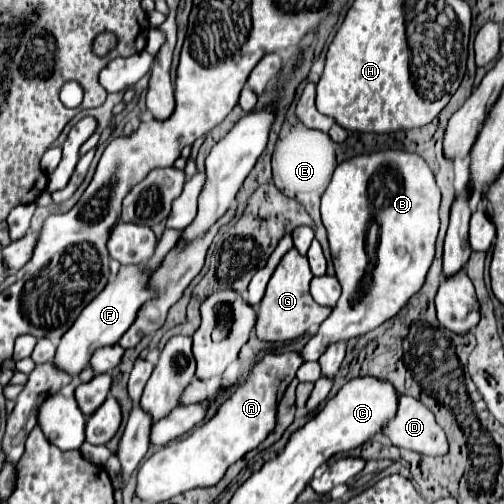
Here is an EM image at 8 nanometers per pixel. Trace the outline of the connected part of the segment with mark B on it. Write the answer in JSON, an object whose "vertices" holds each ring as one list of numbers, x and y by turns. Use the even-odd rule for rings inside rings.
{"vertices":[[379,150,371,154,353,156,335,168,333,180,321,196,321,220,327,230,331,260,343,294,329,318,321,324,319,332,307,342,303,350,305,362,319,360,323,350,333,342,349,340,375,330,379,324,393,318,407,304,407,300,421,290,435,258,435,240,439,232,439,202,441,192,435,184,431,168,421,156,415,156,413,152],[367,242,377,244,375,260,371,260,367,254]]}

